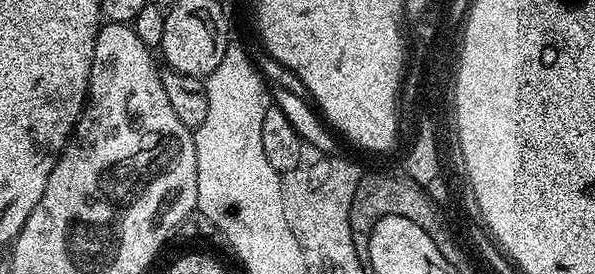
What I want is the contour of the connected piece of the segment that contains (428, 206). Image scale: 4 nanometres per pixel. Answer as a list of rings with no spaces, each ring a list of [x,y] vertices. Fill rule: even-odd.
[[[364,175],[359,186],[356,187],[355,197],[351,202],[351,236],[355,243],[356,254],[359,258],[365,258],[365,254],[370,252],[370,231],[375,221],[383,217],[401,216],[414,222],[415,226],[420,226],[426,231],[427,236],[432,238],[437,236],[437,240],[447,240],[445,223],[441,220],[441,214],[436,204],[425,194],[422,187],[407,181],[406,179],[393,178],[391,176]]]

